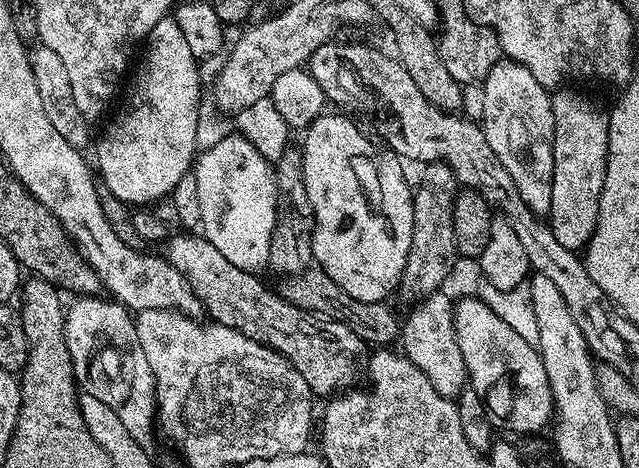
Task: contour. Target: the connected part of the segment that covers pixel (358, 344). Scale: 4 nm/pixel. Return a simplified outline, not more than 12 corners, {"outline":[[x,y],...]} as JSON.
{"outline":[[202,235],[166,260],[215,324],[282,354],[317,398],[351,390],[366,342],[294,307]]}

